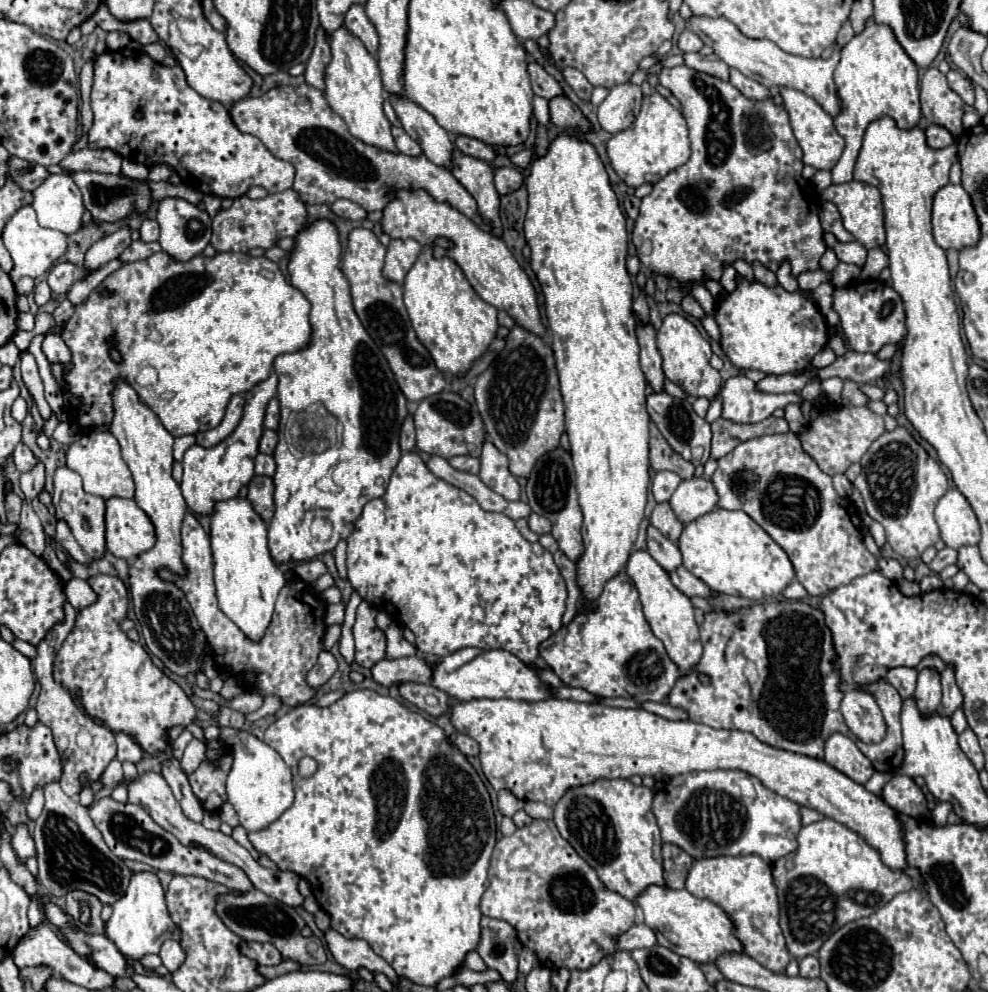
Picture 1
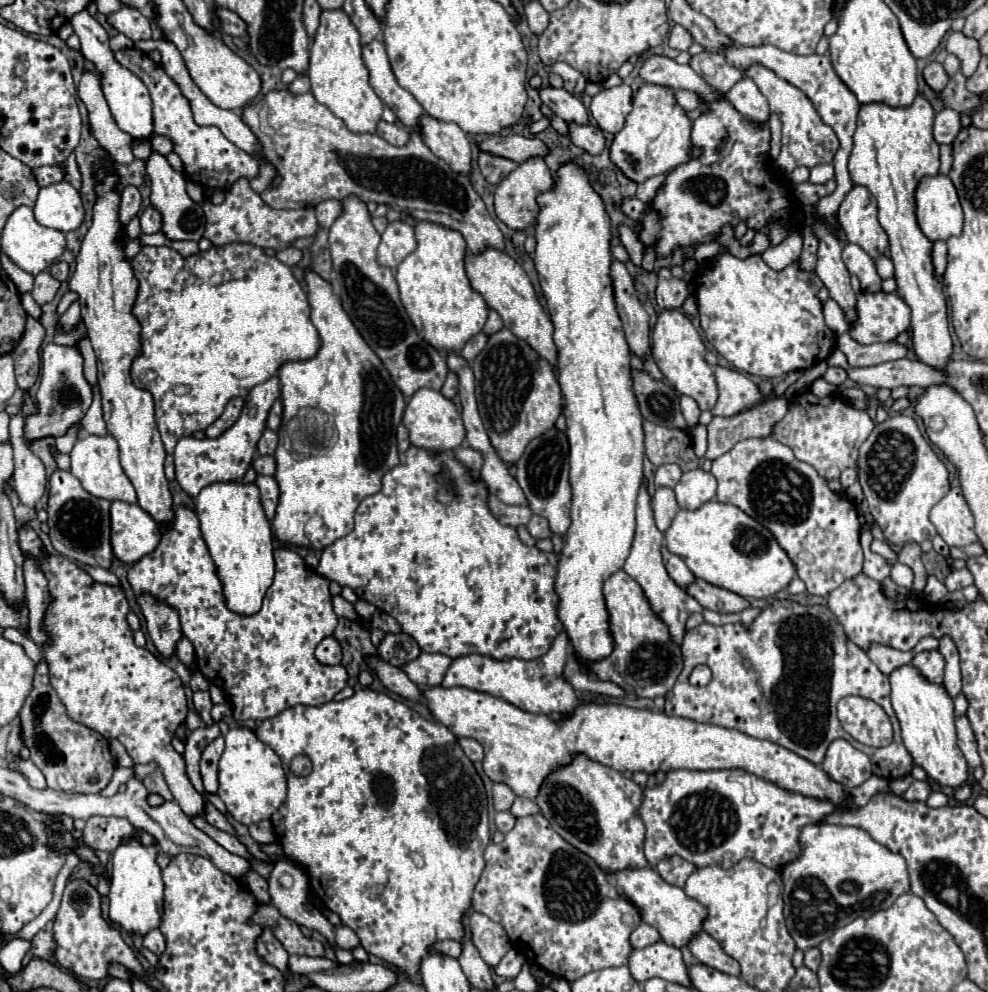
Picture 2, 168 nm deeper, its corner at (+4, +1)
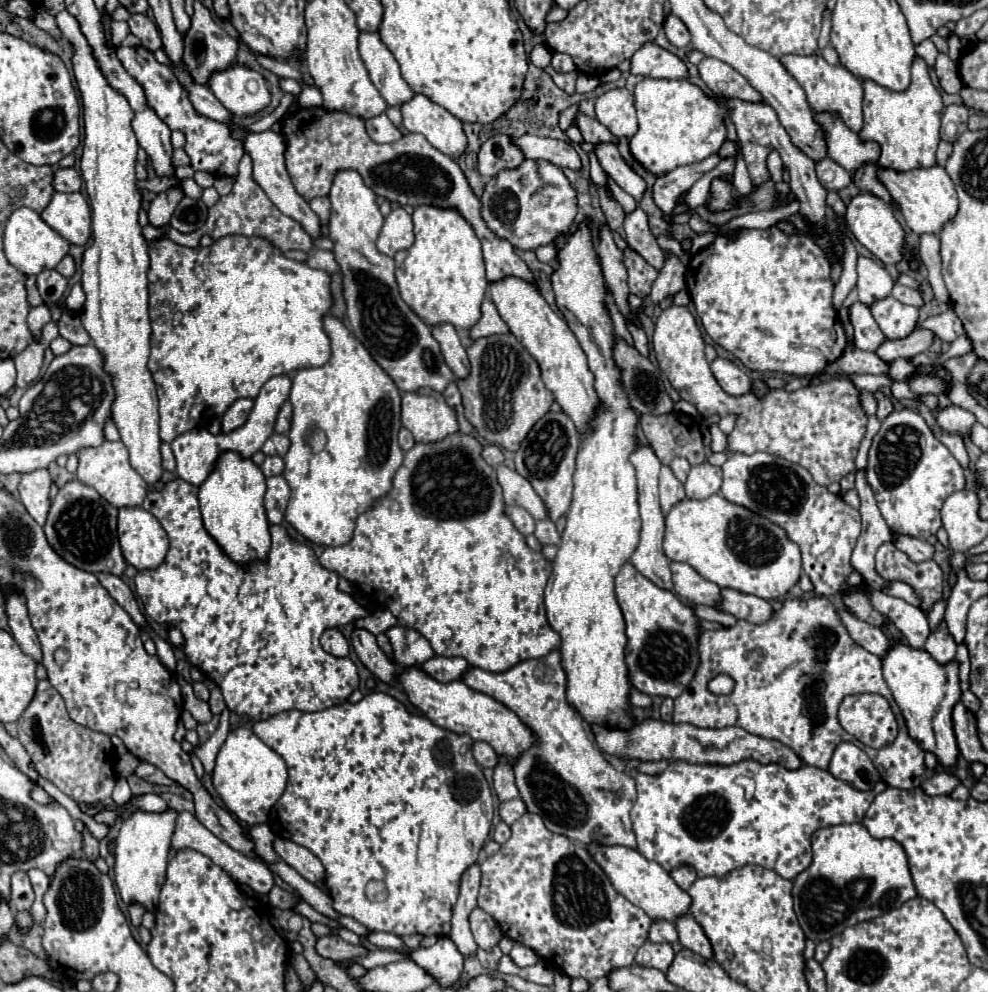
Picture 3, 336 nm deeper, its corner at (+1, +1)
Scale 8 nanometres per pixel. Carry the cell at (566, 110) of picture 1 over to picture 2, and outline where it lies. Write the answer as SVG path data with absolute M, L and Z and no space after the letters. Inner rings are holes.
M570 123L570 139L576 147L588 151L590 155L600 155L606 145L602 131L594 123L590 123L590 125Z

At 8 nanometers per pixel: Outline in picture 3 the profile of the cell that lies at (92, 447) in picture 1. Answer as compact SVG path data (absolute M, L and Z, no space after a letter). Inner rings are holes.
M103 441L97 447L87 447L79 451L79 469L77 469L77 479L89 487L93 487L101 497L105 497L113 507L141 507L145 495L147 495L147 485L141 479L141 475L129 465L129 453L121 441L111 443Z

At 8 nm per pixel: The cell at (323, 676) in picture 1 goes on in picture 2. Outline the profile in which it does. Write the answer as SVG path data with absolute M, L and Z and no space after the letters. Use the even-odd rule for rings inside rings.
M324 637L316 647L316 659L326 665L338 665L342 661L342 649L334 637Z

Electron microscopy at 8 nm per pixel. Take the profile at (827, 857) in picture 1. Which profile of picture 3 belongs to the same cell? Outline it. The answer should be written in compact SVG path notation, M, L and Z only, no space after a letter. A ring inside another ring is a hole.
M861 823L833 825L813 833L813 863L793 879L793 901L805 937L819 943L845 927L875 919L917 897L903 847L893 839L875 839Z

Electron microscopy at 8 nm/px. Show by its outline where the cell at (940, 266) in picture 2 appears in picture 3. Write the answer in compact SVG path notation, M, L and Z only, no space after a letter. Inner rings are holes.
M921 235L919 241L919 257L929 271L929 283L937 299L947 299L947 289L941 279L941 253L939 253L939 237L937 235Z

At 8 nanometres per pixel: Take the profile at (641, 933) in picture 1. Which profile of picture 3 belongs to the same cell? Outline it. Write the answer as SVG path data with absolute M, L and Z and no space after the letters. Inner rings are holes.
M653 921L647 939L651 943L675 943L677 941L677 929L669 921Z

